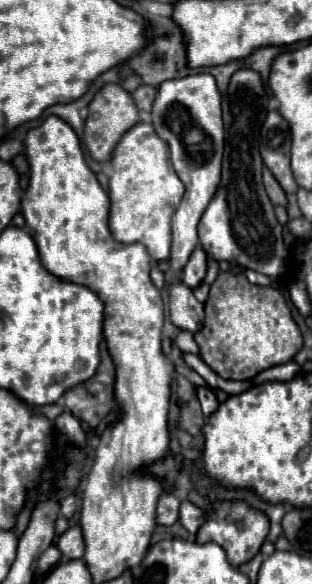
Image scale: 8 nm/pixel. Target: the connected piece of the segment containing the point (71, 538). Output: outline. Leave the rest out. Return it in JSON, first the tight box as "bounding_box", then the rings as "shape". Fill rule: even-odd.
{"bounding_box":[57,524,85,560],"shape":[[[75,524],[69,530],[65,530],[57,542],[63,560],[73,560],[73,558],[83,558],[85,554],[85,540],[83,540],[83,532],[81,526]]]}

